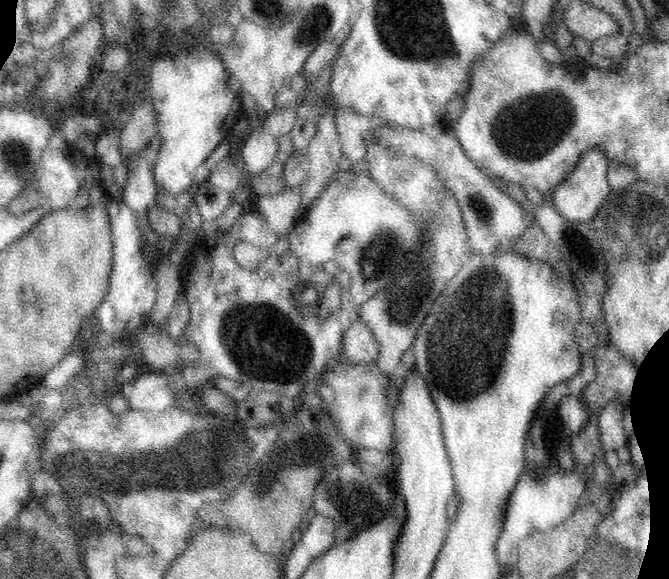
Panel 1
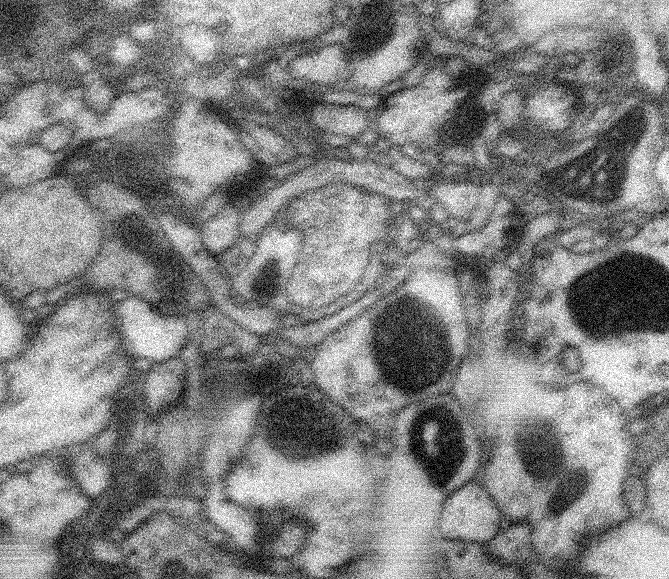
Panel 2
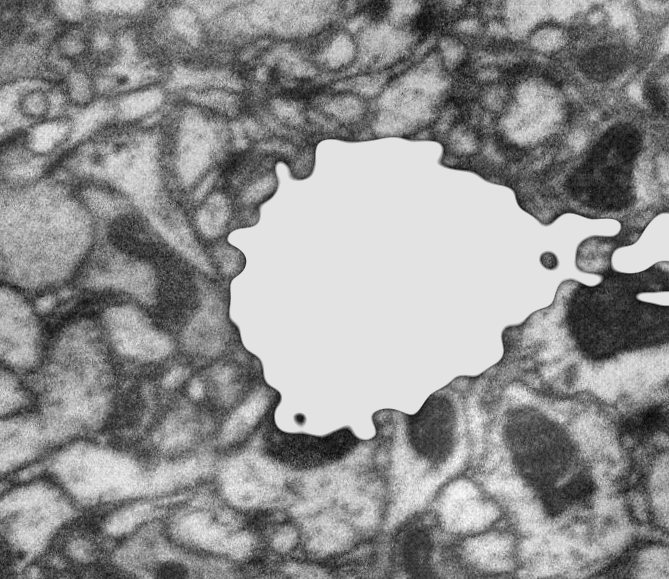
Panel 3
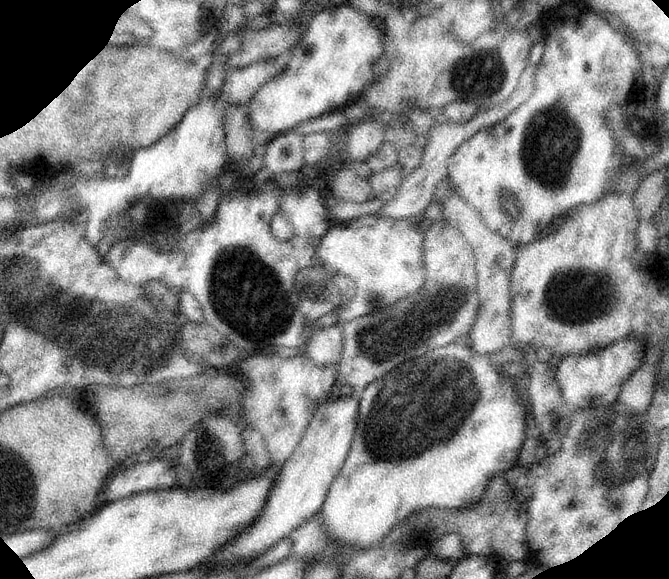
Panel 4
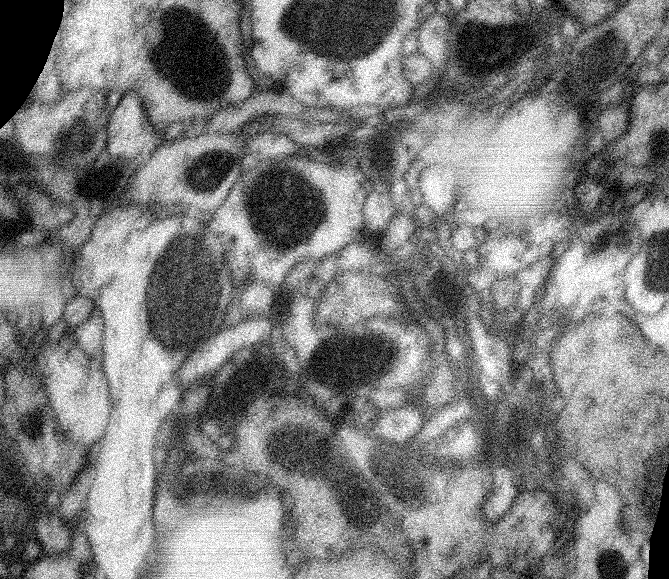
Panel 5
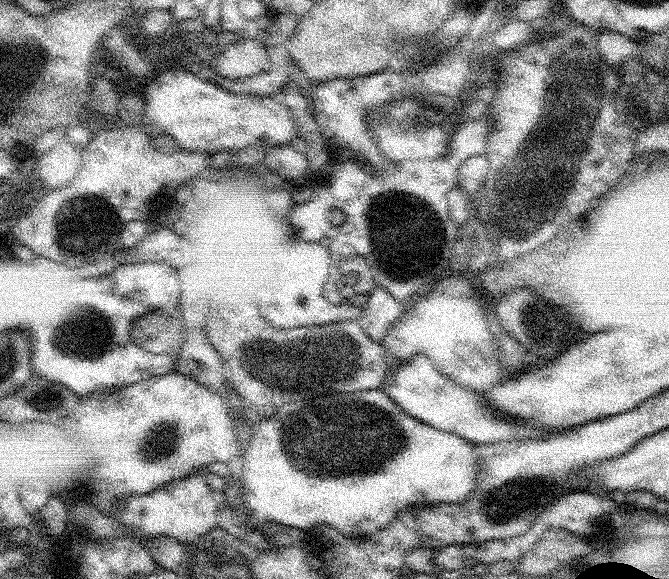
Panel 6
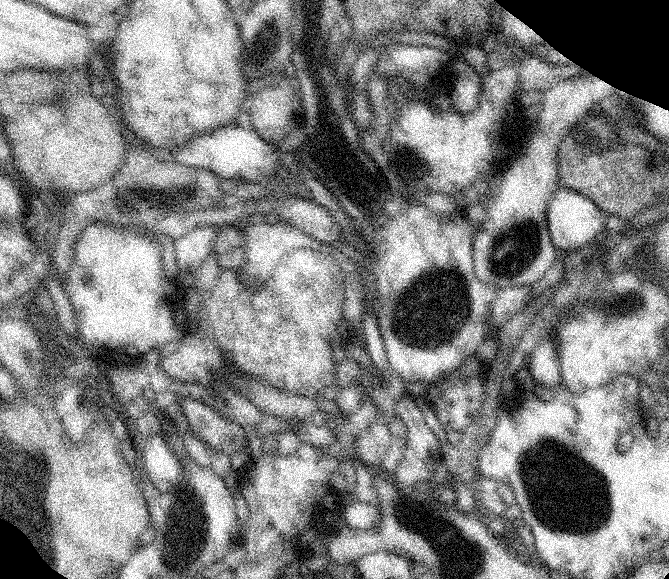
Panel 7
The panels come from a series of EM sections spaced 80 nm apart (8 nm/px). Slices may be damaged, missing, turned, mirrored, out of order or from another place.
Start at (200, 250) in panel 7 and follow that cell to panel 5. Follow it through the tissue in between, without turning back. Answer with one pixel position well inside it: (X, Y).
(396, 425)

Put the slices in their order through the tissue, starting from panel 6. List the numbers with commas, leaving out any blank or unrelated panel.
6, 4, 1, 5, 3, 2, 7

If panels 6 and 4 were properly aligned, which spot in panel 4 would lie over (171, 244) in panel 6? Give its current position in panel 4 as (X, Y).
(434, 152)

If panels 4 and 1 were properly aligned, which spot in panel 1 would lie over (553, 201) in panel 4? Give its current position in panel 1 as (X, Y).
(448, 69)

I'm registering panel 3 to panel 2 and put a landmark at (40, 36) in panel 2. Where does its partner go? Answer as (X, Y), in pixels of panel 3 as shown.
(28, 29)

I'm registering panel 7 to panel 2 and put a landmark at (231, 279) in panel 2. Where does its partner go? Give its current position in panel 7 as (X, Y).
(238, 227)

